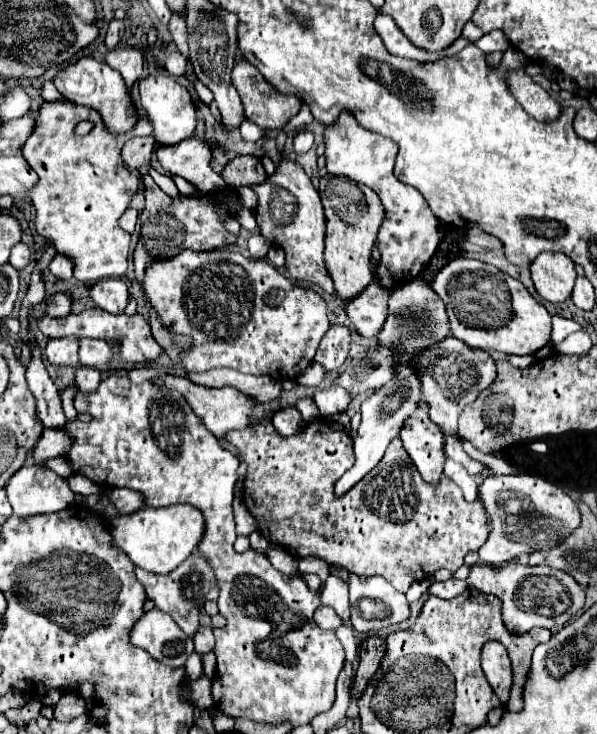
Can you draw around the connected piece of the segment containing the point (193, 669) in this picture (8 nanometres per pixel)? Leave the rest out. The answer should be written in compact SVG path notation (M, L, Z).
M197 653L191 654L185 663L185 672L190 681L195 681L203 675L202 661Z

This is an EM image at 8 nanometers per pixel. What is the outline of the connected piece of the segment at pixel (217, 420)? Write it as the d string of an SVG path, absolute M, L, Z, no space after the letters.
M159 374L155 378L151 378L153 384L157 386L165 386L171 390L177 390L183 394L183 398L189 402L189 406L193 408L193 412L203 420L203 424L221 440L223 434L227 434L229 430L237 430L237 428L245 428L253 416L251 408L255 406L255 400L245 396L243 392L239 392L237 388L207 388L207 386L199 386L189 382L183 376L173 376L173 374Z

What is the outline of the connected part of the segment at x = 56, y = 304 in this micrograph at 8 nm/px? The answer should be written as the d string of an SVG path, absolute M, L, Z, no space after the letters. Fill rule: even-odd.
M57 292L47 298L47 310L45 314L49 318L63 318L65 314L71 312L71 296L65 292Z

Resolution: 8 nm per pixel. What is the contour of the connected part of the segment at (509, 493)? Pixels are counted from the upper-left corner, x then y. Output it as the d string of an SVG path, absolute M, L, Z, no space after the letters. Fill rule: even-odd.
M529 474L515 476L489 476L479 488L479 500L493 522L493 532L487 542L477 550L481 562L501 566L521 554L551 550L559 546L581 524L577 502L559 486Z

